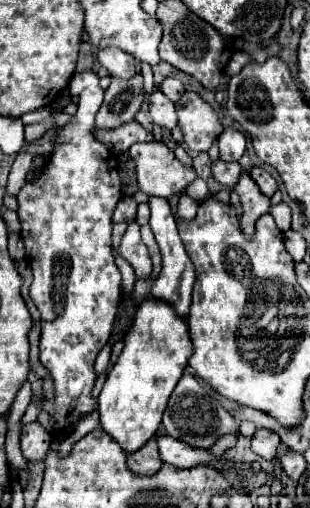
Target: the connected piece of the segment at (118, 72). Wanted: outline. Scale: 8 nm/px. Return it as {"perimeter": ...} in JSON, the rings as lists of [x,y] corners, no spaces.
{"perimeter":[[[108,47],[108,49],[100,49],[98,51],[98,61],[102,67],[108,69],[110,77],[120,77],[124,81],[132,79],[136,75],[134,71],[134,57],[116,49],[116,47]]]}

